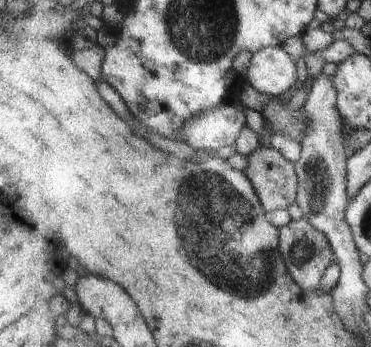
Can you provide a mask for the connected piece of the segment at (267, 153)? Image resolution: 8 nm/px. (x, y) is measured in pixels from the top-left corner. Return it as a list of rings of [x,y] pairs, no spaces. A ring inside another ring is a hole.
[[[261,145],[256,151],[247,156],[248,164],[245,172],[256,186],[264,207],[269,213],[289,208],[291,204],[298,202],[300,190],[300,175],[296,169],[296,163],[289,160],[280,150],[273,145]]]

